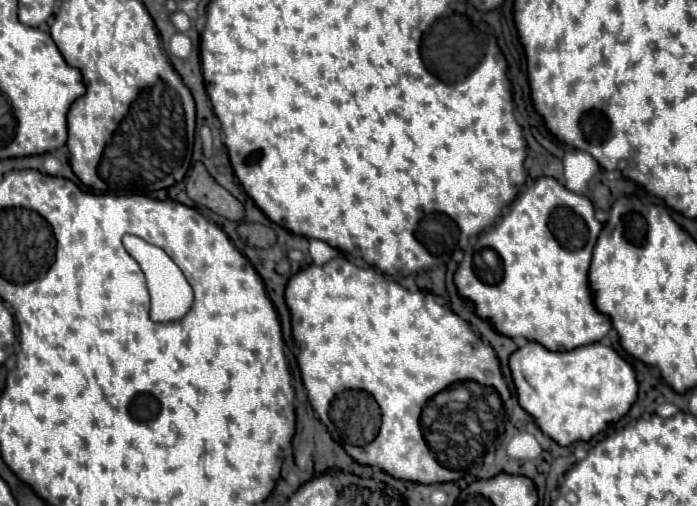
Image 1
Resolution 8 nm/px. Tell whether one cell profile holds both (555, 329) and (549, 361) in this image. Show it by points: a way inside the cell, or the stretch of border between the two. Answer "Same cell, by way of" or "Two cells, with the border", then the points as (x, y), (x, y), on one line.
Two cells, with the border (524, 342), (537, 342), (544, 346), (544, 348), (554, 352), (565, 352), (580, 346), (587, 346), (596, 342), (600, 343)

